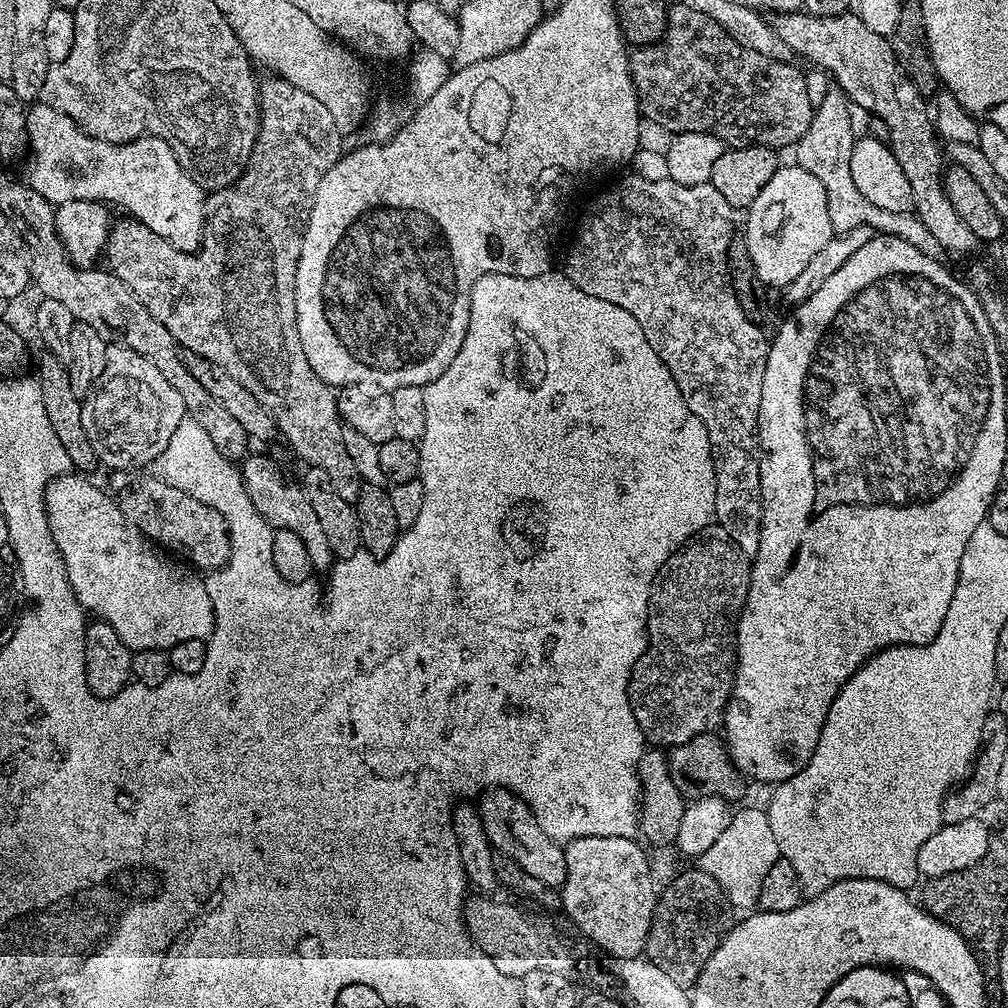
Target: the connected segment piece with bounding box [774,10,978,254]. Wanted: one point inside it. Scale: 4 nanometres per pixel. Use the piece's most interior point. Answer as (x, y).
(863, 64)

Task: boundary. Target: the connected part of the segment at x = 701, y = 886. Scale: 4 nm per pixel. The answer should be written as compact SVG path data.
M692 866L689 872L678 873L665 888L663 885L656 902L656 911L652 913L652 925L643 955L654 966L658 966L658 970L663 970L674 982L678 982L678 986L691 989L702 974L706 962L714 954L714 950L718 950L722 938L732 929L732 915L732 903L726 898L722 886L718 886L718 882L714 882L714 878L710 878L710 874L706 874L701 868Z

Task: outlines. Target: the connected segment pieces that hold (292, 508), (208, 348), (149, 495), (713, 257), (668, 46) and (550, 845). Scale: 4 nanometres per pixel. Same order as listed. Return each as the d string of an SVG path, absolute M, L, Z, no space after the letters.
M249 454L242 461L242 475L246 494L250 494L250 502L254 502L254 510L266 518L273 529L289 528L302 538L306 546L306 554L310 554L310 562L317 573L327 573L334 563L334 557L330 550L330 542L326 538L326 530L322 530L319 519L310 506L310 498L306 498L303 487L299 483L291 484L284 477L284 472L268 456L255 456Z
M268 79L272 80L263 81L260 84L260 133L256 139L252 156L244 172L236 179L232 187L221 188L219 192L211 193L210 211L207 213L204 225L204 242L199 249L194 252L183 252L177 248L169 248L162 238L158 238L158 234L154 234L143 226L131 226L132 228L116 226L108 233L107 267L137 296L142 306L146 306L146 310L150 310L150 314L154 314L154 318L158 318L158 322L162 322L162 326L170 330L170 334L181 349L187 350L193 356L200 356L203 360L209 360L214 366L222 366L222 370L226 370L226 374L230 374L234 382L246 386L246 390L250 390L250 394L254 394L254 398L258 398L258 402L262 402L262 406L266 406L268 413L275 418L282 440L284 436L285 442L305 460L305 465L326 470L326 474L330 474L330 482L334 490L342 494L342 498L354 502L360 493L362 481L354 462L350 459L350 453L346 451L346 442L342 442L342 430L345 425L341 421L340 411L336 405L336 392L333 385L322 382L322 378L318 378L318 374L310 370L310 362L306 362L306 350L302 350L302 338L298 338L298 314L296 313L296 275L298 274L298 258L302 254L304 231L308 228L308 219L312 217L312 203L318 194L318 182L322 182L330 166L340 161L342 133L340 127L336 125L334 114L330 114L328 107L318 102L314 94L306 94L306 90L298 90L298 86L294 86L288 80Z
M155 479L144 480L141 484L134 485L124 497L119 497L118 503L126 518L134 522L140 533L148 537L153 544L167 550L173 557L183 558L193 569L221 568L230 558L232 549L224 516L218 514L218 510L198 502L190 494L178 490L167 480Z
M628 174L625 180L620 180L617 184L612 184L601 196L596 196L592 200L592 205L584 212L584 217L580 220L580 229L576 232L576 237L572 240L572 245L568 248L568 257L564 260L562 271L565 276L578 286L586 294L594 298L602 298L606 302L614 302L614 306L624 304L622 310L626 314L634 314L634 322L642 326L648 340L656 340L656 348L660 348L658 358L662 362L668 360L667 364L672 364L670 374L674 382L684 395L684 401L692 407L692 413L700 419L706 426L710 446L712 447L712 457L714 458L714 470L716 471L717 493L736 492L736 512L727 512L724 506L717 507L714 517L715 523L720 524L722 530L730 534L730 539L742 550L746 557L755 557L760 541L760 519L762 518L762 508L760 506L760 427L758 426L758 410L762 402L762 374L766 374L766 362L768 361L769 337L764 337L764 332L759 328L757 321L753 317L746 315L742 306L738 306L738 298L734 294L732 284L728 280L728 262L730 253L728 247L732 241L734 233L737 231L736 224L732 221L734 209L718 190L714 190L711 182L699 184L698 186L682 186L673 180L663 180L662 182L646 182L646 178L635 174Z
M682 2L669 7L668 25L663 38L657 44L637 47L629 55L628 61L641 117L666 126L666 130L673 134L714 134L728 148L757 144L783 150L795 146L812 124L814 105L810 102L808 81L805 73L795 68L795 63L771 60L757 52L749 52L717 24L706 22L702 10L694 10Z
M490 788L480 793L478 807L486 838L490 838L493 849L506 858L514 858L526 874L538 878L548 888L559 889L566 878L564 848L538 826L528 803L507 788Z

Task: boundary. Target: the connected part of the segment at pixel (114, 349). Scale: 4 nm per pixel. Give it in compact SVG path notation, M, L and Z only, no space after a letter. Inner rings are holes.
M115 342L108 344L106 368L80 409L82 430L94 446L97 461L108 468L144 468L151 460L159 461L178 422L186 419L182 394L162 378L158 366L133 348Z

